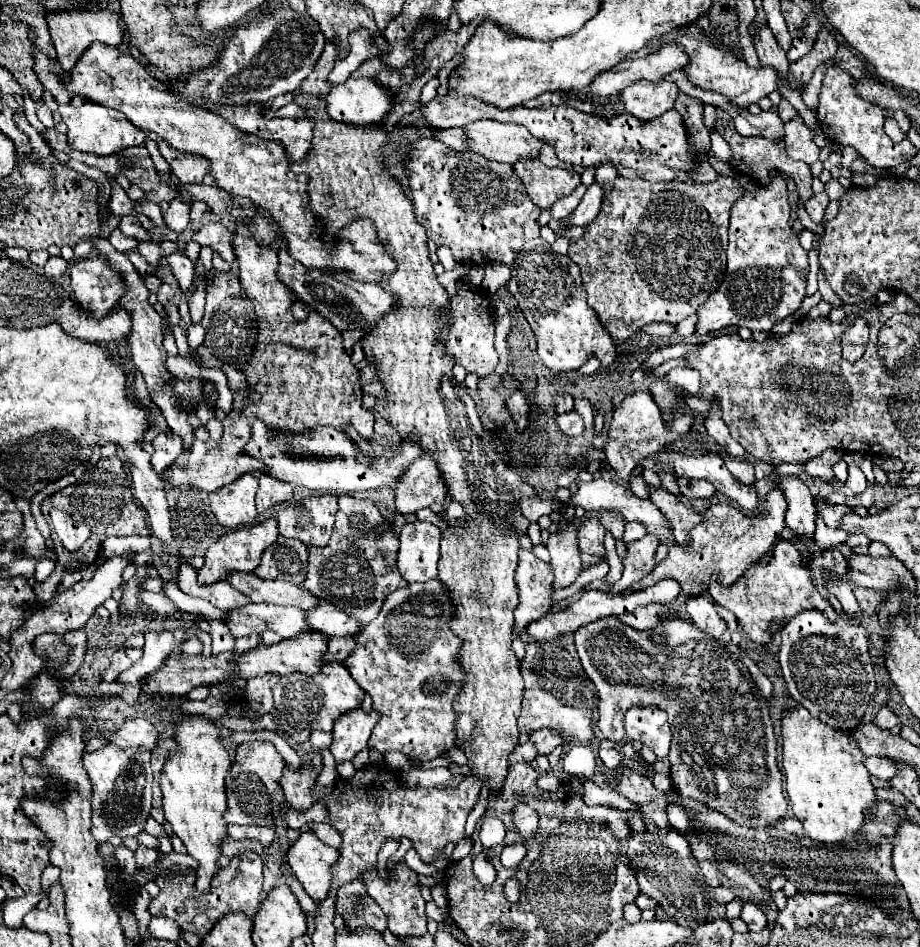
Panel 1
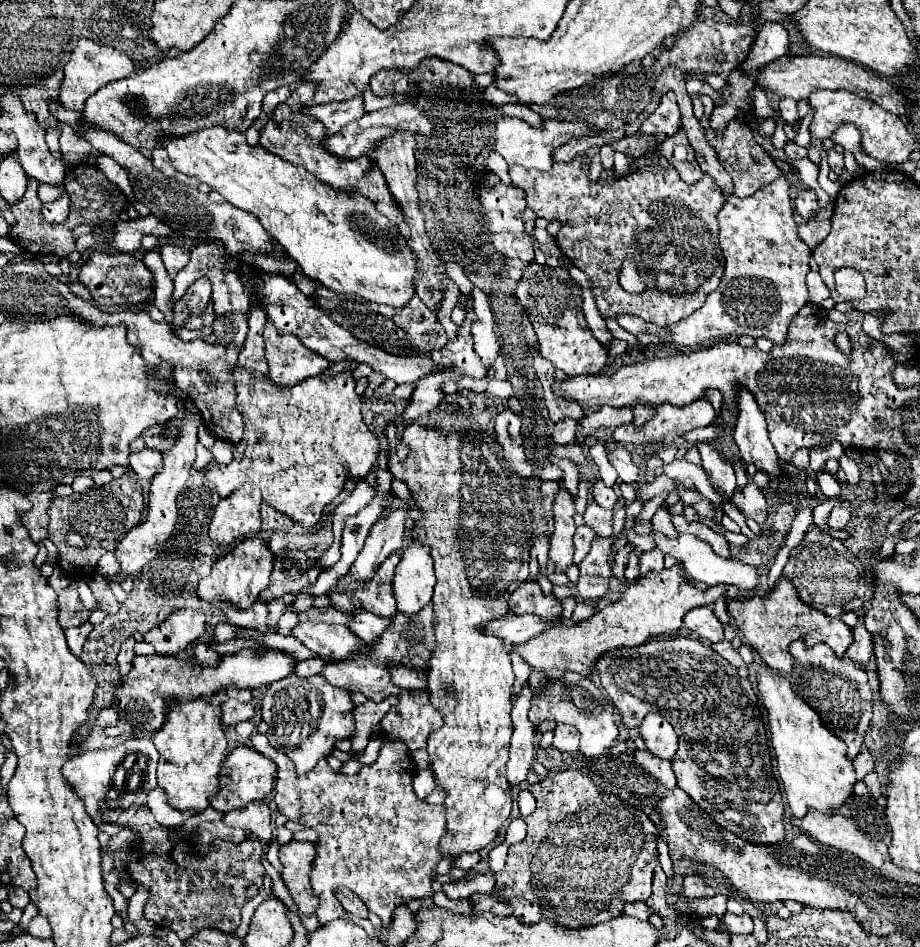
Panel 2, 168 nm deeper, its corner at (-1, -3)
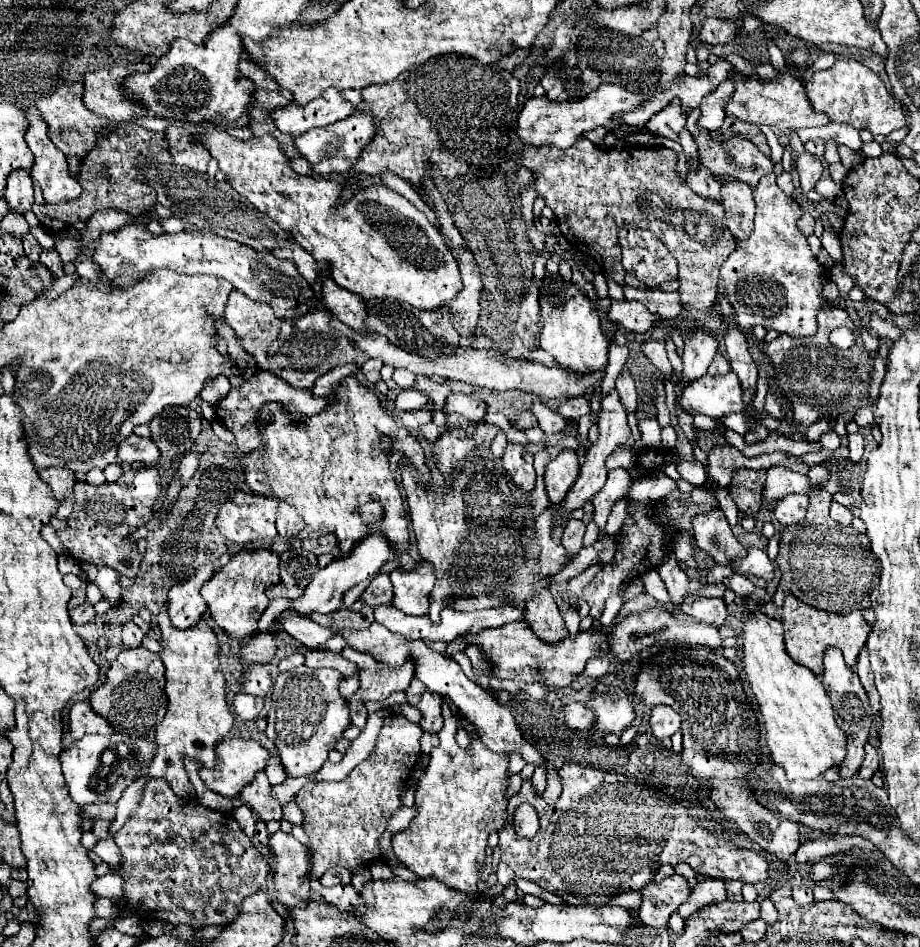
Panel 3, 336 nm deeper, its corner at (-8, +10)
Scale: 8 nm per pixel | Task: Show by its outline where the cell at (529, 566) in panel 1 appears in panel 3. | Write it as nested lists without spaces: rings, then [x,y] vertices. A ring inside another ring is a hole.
[[[538,588],[536,596],[526,602],[526,622],[532,632],[546,644],[560,642],[568,636],[564,620],[548,588]]]

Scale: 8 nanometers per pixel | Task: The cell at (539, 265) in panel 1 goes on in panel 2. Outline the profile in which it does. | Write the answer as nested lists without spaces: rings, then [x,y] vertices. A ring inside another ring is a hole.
[[[531,261],[523,269],[523,277],[517,283],[515,297],[529,315],[529,321],[539,339],[539,353],[549,359],[555,369],[565,371],[567,375],[595,375],[609,363],[607,349],[593,337],[587,327],[585,315],[581,311],[581,285],[571,279],[565,267],[549,267],[537,261]]]

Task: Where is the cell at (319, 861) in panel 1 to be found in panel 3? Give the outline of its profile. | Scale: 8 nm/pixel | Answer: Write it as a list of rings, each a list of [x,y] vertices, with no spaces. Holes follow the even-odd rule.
[[[276,832],[268,836],[268,850],[276,856],[276,868],[274,868],[274,888],[276,888],[276,900],[284,906],[298,906],[300,900],[310,898],[310,856],[308,850],[292,836],[284,832]]]

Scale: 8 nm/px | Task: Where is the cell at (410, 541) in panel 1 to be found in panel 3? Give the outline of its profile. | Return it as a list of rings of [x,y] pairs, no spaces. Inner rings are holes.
[[[420,562],[414,572],[398,568],[390,574],[390,580],[394,584],[394,598],[390,602],[394,608],[404,614],[428,614],[428,594],[436,582],[430,564]]]

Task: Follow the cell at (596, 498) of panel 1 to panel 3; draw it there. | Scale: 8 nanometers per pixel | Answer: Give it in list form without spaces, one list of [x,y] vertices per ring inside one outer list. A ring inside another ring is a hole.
[[[748,548],[748,556],[738,560],[734,570],[742,572],[742,574],[754,574],[754,576],[760,576],[764,580],[774,578],[774,564],[766,556],[766,552],[760,548]]]

